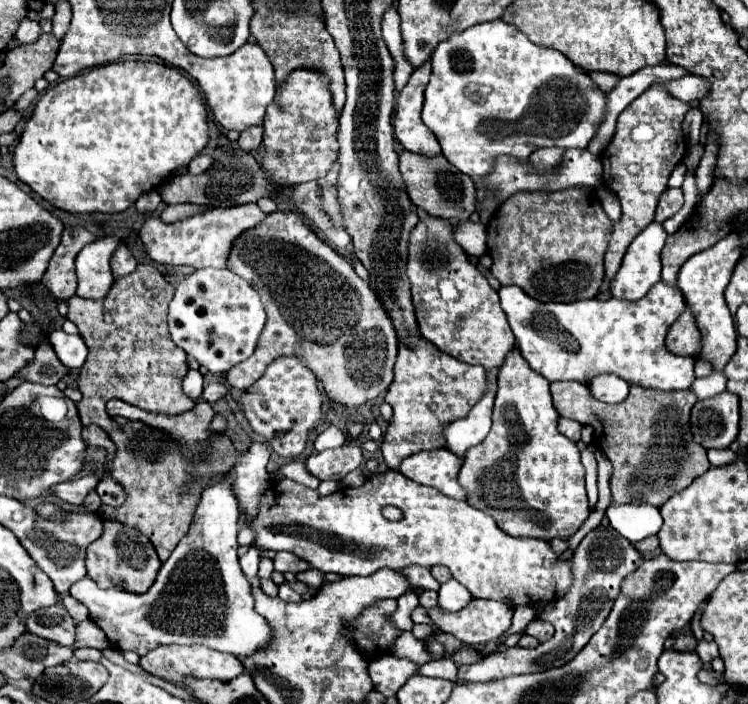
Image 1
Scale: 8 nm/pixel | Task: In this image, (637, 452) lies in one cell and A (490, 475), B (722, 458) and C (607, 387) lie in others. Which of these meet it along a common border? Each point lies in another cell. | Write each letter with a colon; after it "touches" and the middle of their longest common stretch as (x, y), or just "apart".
A: touches (553, 403)
B: touches (708, 458)
C: touches (603, 401)

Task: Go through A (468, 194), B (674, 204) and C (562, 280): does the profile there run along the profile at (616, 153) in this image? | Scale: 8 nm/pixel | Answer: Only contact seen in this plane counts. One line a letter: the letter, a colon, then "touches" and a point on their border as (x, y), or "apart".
A: apart
B: touches (658, 202)
C: touches (606, 250)

